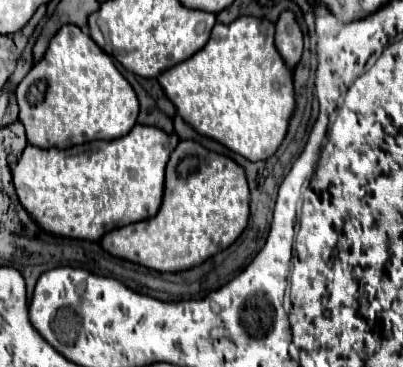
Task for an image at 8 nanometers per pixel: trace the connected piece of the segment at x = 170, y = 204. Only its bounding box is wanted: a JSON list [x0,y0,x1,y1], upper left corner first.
[101,140,249,272]

